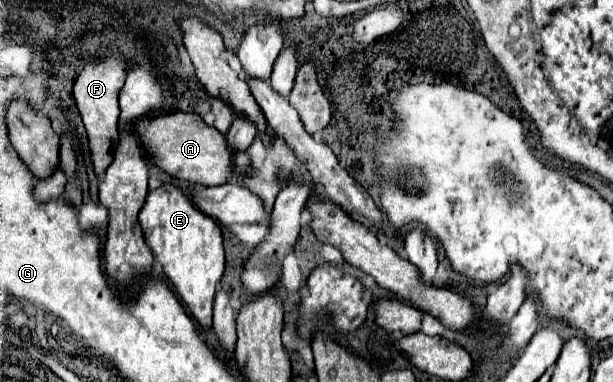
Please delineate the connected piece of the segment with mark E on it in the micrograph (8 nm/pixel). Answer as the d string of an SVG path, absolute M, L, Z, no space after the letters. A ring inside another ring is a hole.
M163 184L161 188L151 190L147 194L147 200L139 212L139 224L143 228L143 234L151 252L155 254L155 260L161 264L163 274L173 284L181 300L187 304L189 312L197 318L201 326L209 328L211 310L213 310L215 334L221 340L223 348L227 352L233 352L235 340L237 340L235 310L229 304L229 294L223 288L217 290L217 284L223 276L223 264L225 264L223 234L219 224L211 216L205 216L205 212L201 212L189 200L189 196L175 184Z

